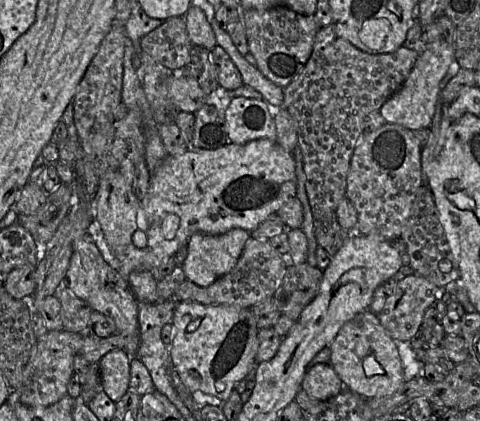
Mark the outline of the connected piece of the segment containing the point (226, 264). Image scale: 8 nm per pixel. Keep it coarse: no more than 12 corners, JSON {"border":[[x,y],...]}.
{"border":[[250,232],[193,234],[186,279],[210,286],[232,271]]}

